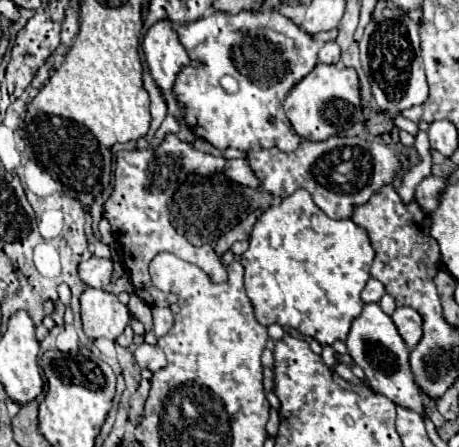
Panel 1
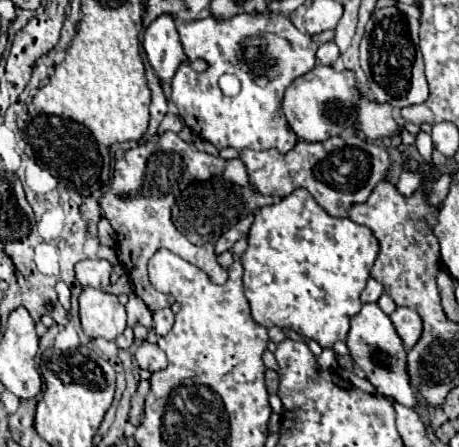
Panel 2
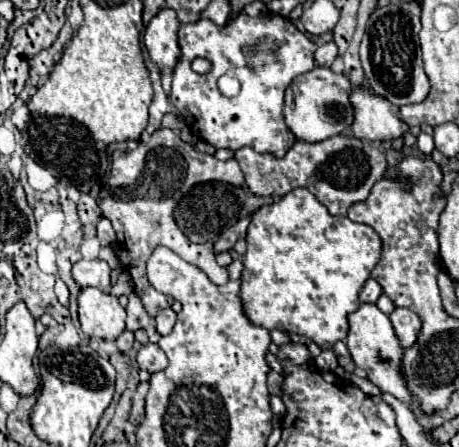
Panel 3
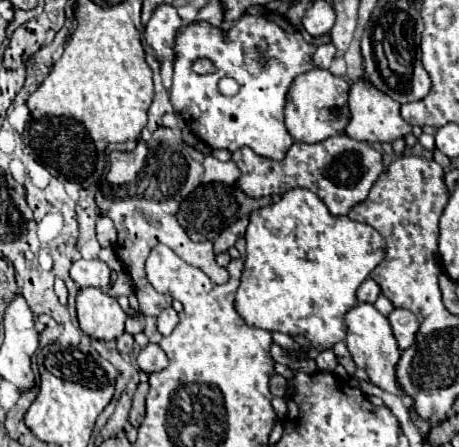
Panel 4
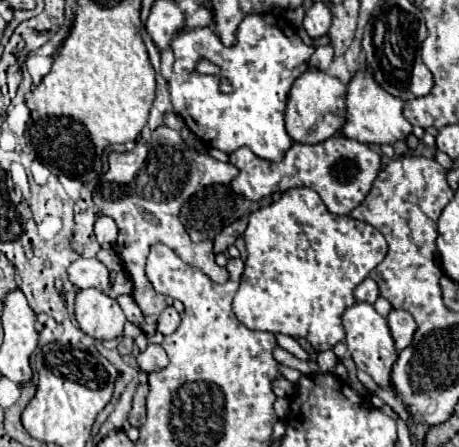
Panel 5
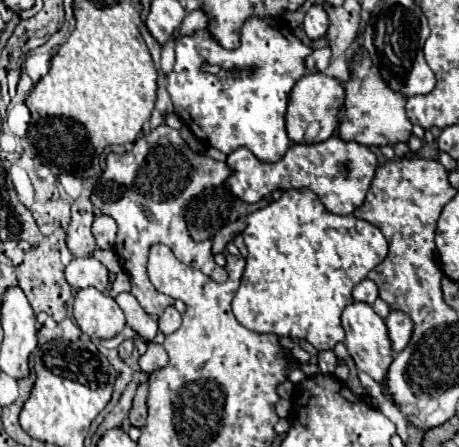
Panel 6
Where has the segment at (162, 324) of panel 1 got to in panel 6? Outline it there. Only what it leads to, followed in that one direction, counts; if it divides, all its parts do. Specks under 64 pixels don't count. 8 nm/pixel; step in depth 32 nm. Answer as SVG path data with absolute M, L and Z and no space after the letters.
M168 306L158 318L158 328L162 334L172 334L180 328L180 322L182 322L182 316L178 314L178 310L174 306Z

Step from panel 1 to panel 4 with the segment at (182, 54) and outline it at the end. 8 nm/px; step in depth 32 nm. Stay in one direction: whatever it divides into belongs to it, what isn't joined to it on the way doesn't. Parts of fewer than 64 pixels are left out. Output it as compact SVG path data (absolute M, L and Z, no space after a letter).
M162 4L160 8L156 8L150 22L146 24L146 30L144 30L146 42L154 50L154 56L160 64L166 58L170 58L170 60L176 58L174 42L176 42L176 32L182 24L184 22L180 20L176 8L168 6L168 4Z

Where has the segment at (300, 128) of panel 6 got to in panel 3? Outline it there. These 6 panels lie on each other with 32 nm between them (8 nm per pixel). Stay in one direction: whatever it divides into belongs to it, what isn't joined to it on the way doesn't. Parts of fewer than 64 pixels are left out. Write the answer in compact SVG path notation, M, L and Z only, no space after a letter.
M316 66L304 76L298 76L286 90L284 118L290 132L304 142L322 142L326 138L346 132L354 122L354 108L350 94L354 86L346 74L336 74L326 66Z

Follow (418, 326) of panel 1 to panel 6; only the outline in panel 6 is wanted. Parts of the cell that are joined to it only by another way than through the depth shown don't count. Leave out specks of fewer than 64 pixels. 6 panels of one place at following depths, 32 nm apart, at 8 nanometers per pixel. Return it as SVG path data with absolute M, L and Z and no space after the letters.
M390 312L390 316L386 318L386 326L388 326L388 336L392 340L392 348L396 352L404 350L410 342L412 330L414 330L414 322L406 312Z

